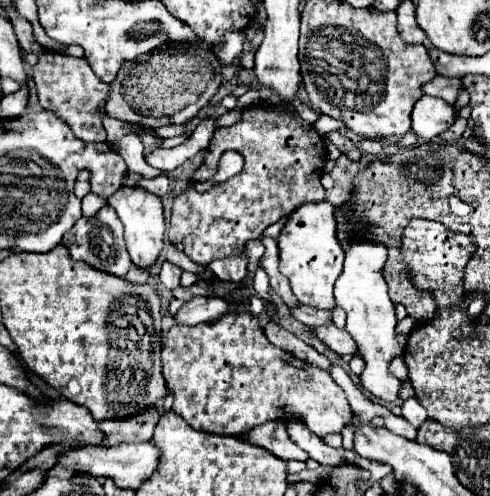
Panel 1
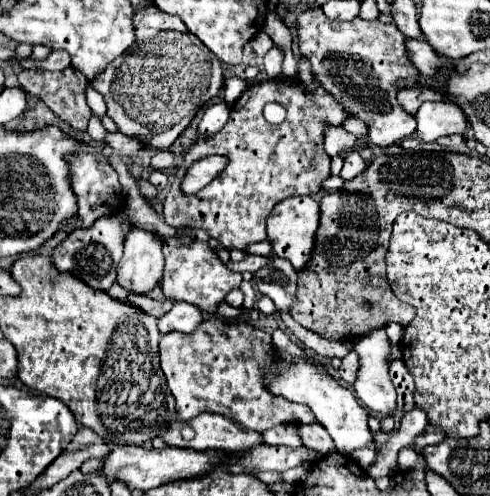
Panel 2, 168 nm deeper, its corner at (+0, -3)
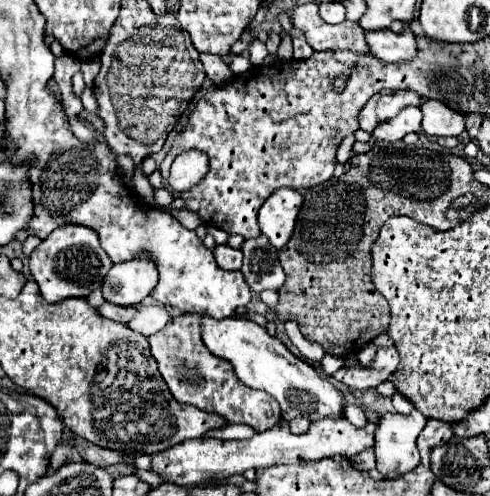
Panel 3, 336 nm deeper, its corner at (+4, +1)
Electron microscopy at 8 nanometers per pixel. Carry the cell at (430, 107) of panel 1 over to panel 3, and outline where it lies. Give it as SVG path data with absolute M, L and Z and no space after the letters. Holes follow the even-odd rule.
M426 101L422 113L422 131L430 137L458 137L464 131L464 117L440 101Z

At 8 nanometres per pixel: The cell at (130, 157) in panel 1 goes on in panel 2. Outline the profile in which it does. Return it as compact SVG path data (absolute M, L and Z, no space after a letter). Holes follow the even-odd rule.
M92 115L92 119L90 119L90 123L88 123L88 135L94 139L94 141L98 141L98 143L104 143L104 139L106 139L106 129L104 129L104 125L102 125L102 121L96 117L96 115Z

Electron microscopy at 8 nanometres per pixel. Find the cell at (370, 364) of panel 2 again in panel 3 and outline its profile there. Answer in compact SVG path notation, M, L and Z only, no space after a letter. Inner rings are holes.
M412 411L408 415L398 415L398 413L386 413L378 427L376 427L376 445L374 445L374 453L376 453L376 469L382 473L382 477L386 479L398 479L404 473L412 471L418 461L418 449L416 449L416 437L420 435L420 431L426 425L426 417L420 411Z

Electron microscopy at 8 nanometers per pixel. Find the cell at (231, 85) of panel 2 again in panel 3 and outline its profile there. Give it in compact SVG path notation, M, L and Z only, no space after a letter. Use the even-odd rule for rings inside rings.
M200 55L200 61L204 65L204 71L206 75L214 81L214 83L226 83L232 79L232 71L230 67L220 59L220 57L214 57L214 55Z

